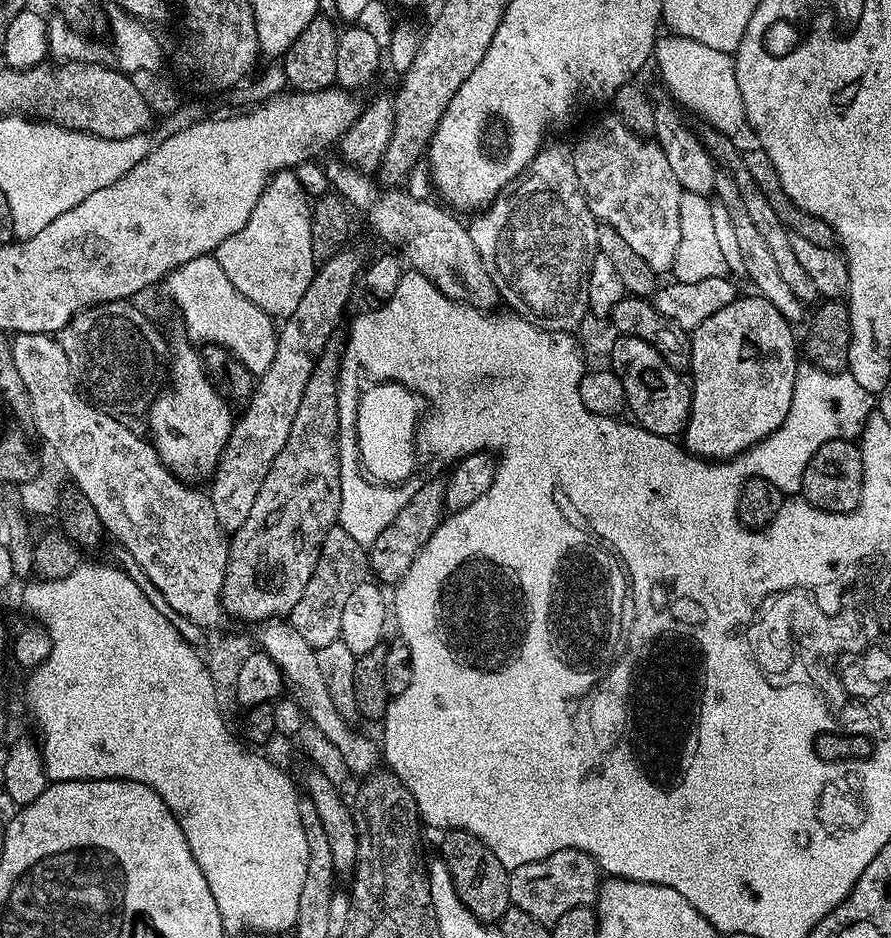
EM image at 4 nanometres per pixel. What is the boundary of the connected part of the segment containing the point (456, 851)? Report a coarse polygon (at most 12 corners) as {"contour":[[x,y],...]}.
{"contour":[[449,828],[438,856],[462,902],[499,921],[512,902],[494,850]]}

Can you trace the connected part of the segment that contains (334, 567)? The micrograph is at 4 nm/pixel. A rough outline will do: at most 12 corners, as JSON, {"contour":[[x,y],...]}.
{"contour":[[342,527],[320,543],[292,628],[314,649],[340,639],[342,610],[369,572]]}

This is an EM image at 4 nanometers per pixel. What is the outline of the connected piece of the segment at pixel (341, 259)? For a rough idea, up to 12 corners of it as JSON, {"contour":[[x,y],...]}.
{"contour":[[363,254],[317,267],[283,317],[210,480],[225,533],[246,522]]}

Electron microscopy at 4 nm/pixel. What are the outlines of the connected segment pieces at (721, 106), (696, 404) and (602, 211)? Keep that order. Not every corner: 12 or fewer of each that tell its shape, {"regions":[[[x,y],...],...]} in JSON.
{"regions":[[[664,34],[654,64],[677,105],[745,131],[733,53]],[[763,296],[692,333],[687,451],[740,456],[786,422],[798,340]],[[608,114],[574,144],[597,221],[658,274],[682,189],[655,139]]]}

